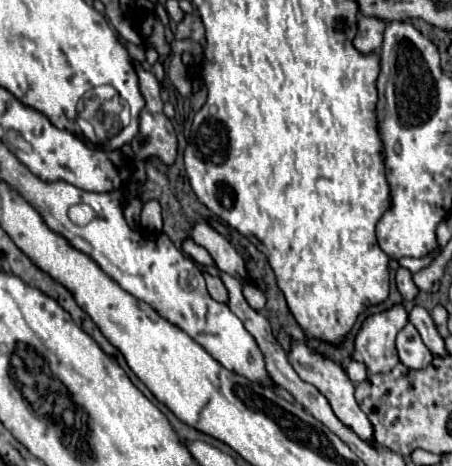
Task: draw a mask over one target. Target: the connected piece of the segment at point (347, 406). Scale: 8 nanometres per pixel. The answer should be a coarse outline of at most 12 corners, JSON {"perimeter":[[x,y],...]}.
{"perimeter":[[292,339],[288,361],[360,439],[372,423],[338,363]]}

